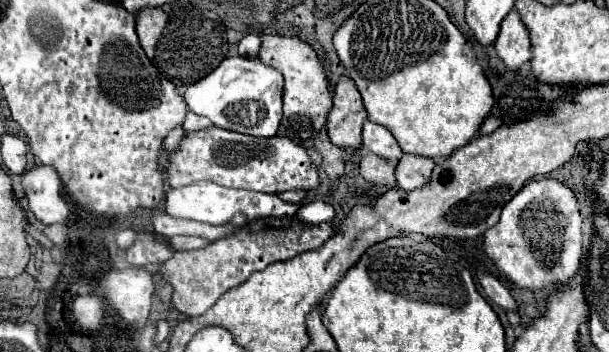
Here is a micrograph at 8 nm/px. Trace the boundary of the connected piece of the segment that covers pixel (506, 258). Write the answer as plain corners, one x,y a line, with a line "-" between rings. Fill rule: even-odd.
531,179
503,207
497,225
485,231
485,253
523,289
545,289
571,279
581,259
581,215
569,187
555,179

